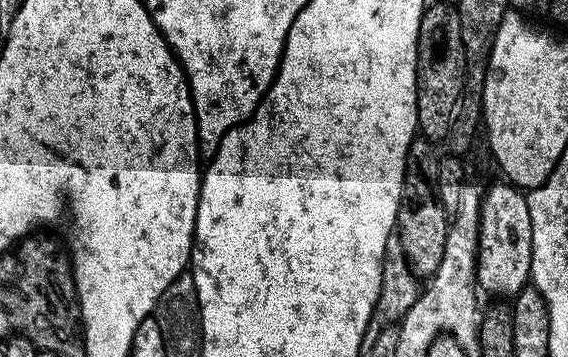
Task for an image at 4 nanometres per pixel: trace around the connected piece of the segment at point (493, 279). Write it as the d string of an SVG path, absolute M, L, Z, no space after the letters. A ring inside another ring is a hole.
M509 181L494 182L482 194L482 203L478 211L478 268L476 282L490 294L503 294L503 299L513 299L515 294L527 289L532 268L532 216L528 216L528 200L519 187Z

